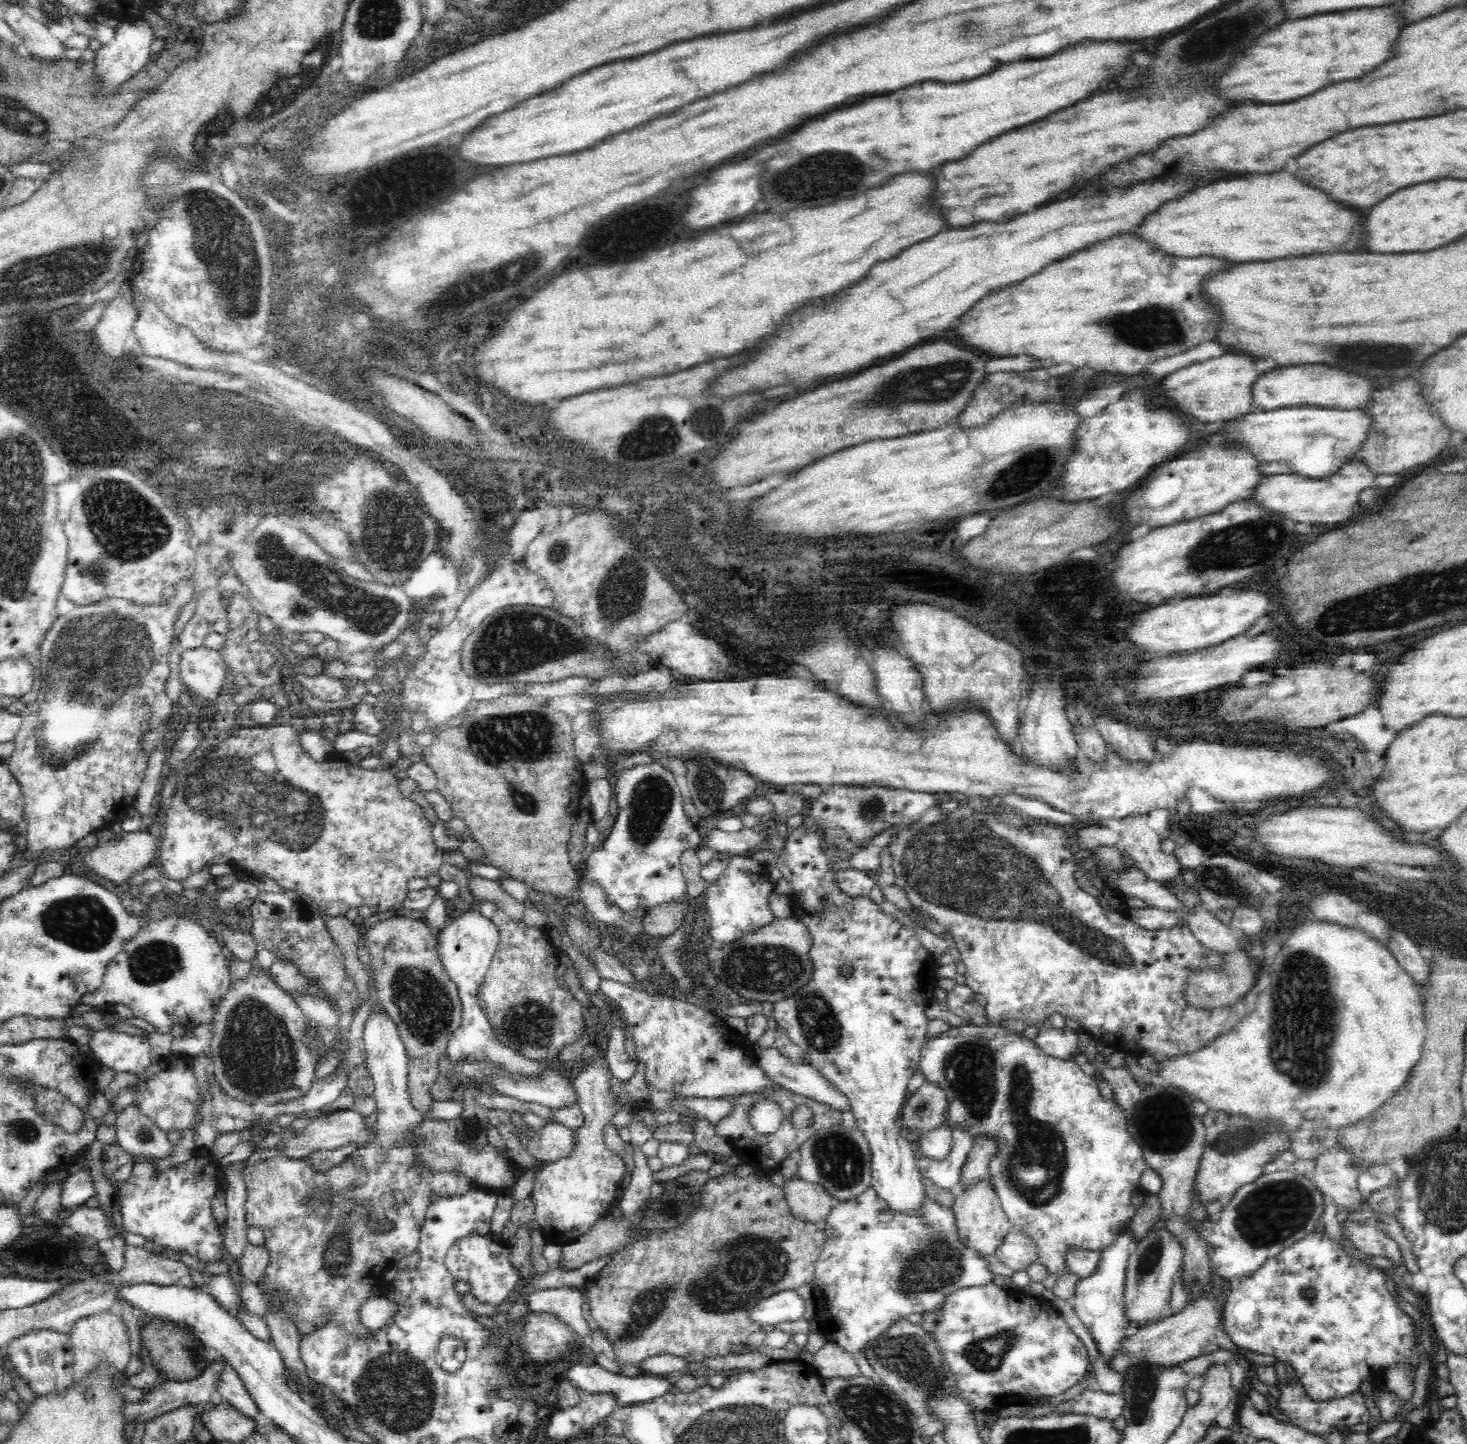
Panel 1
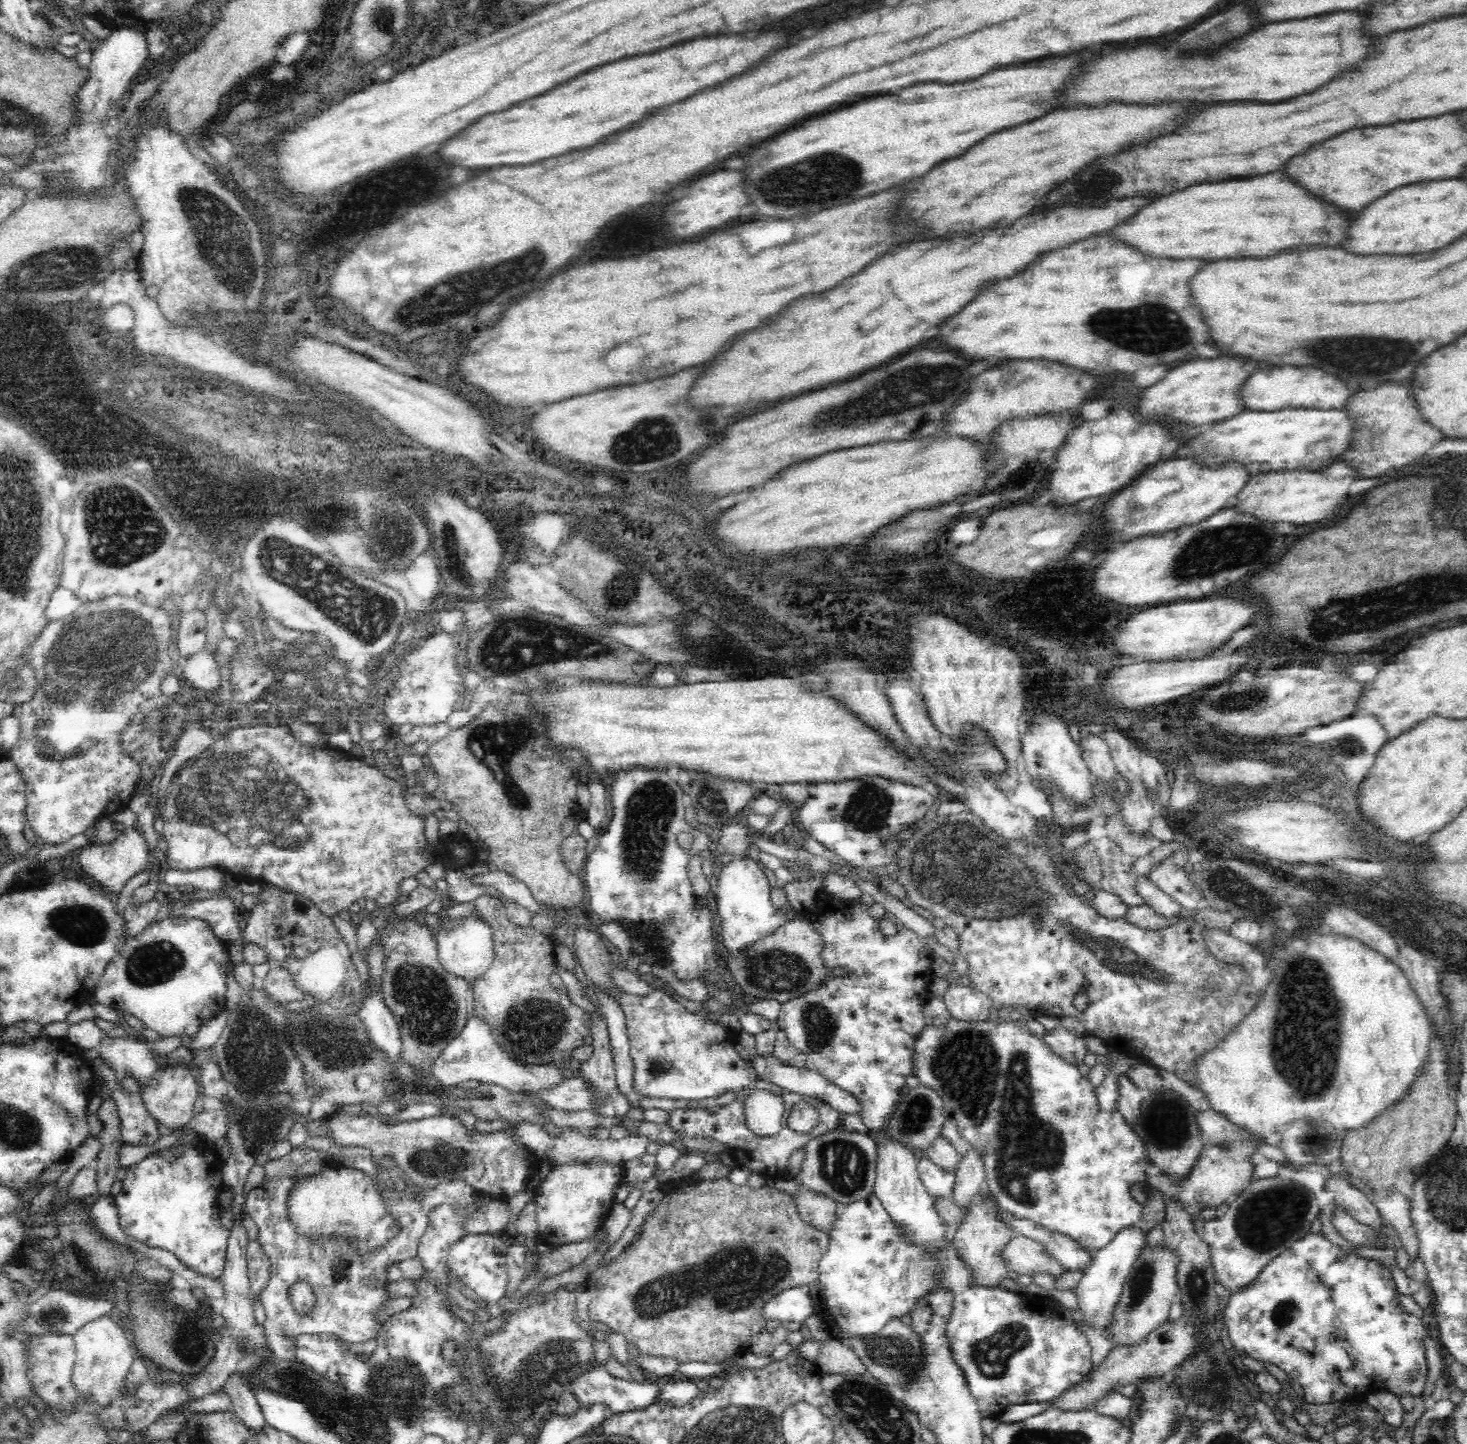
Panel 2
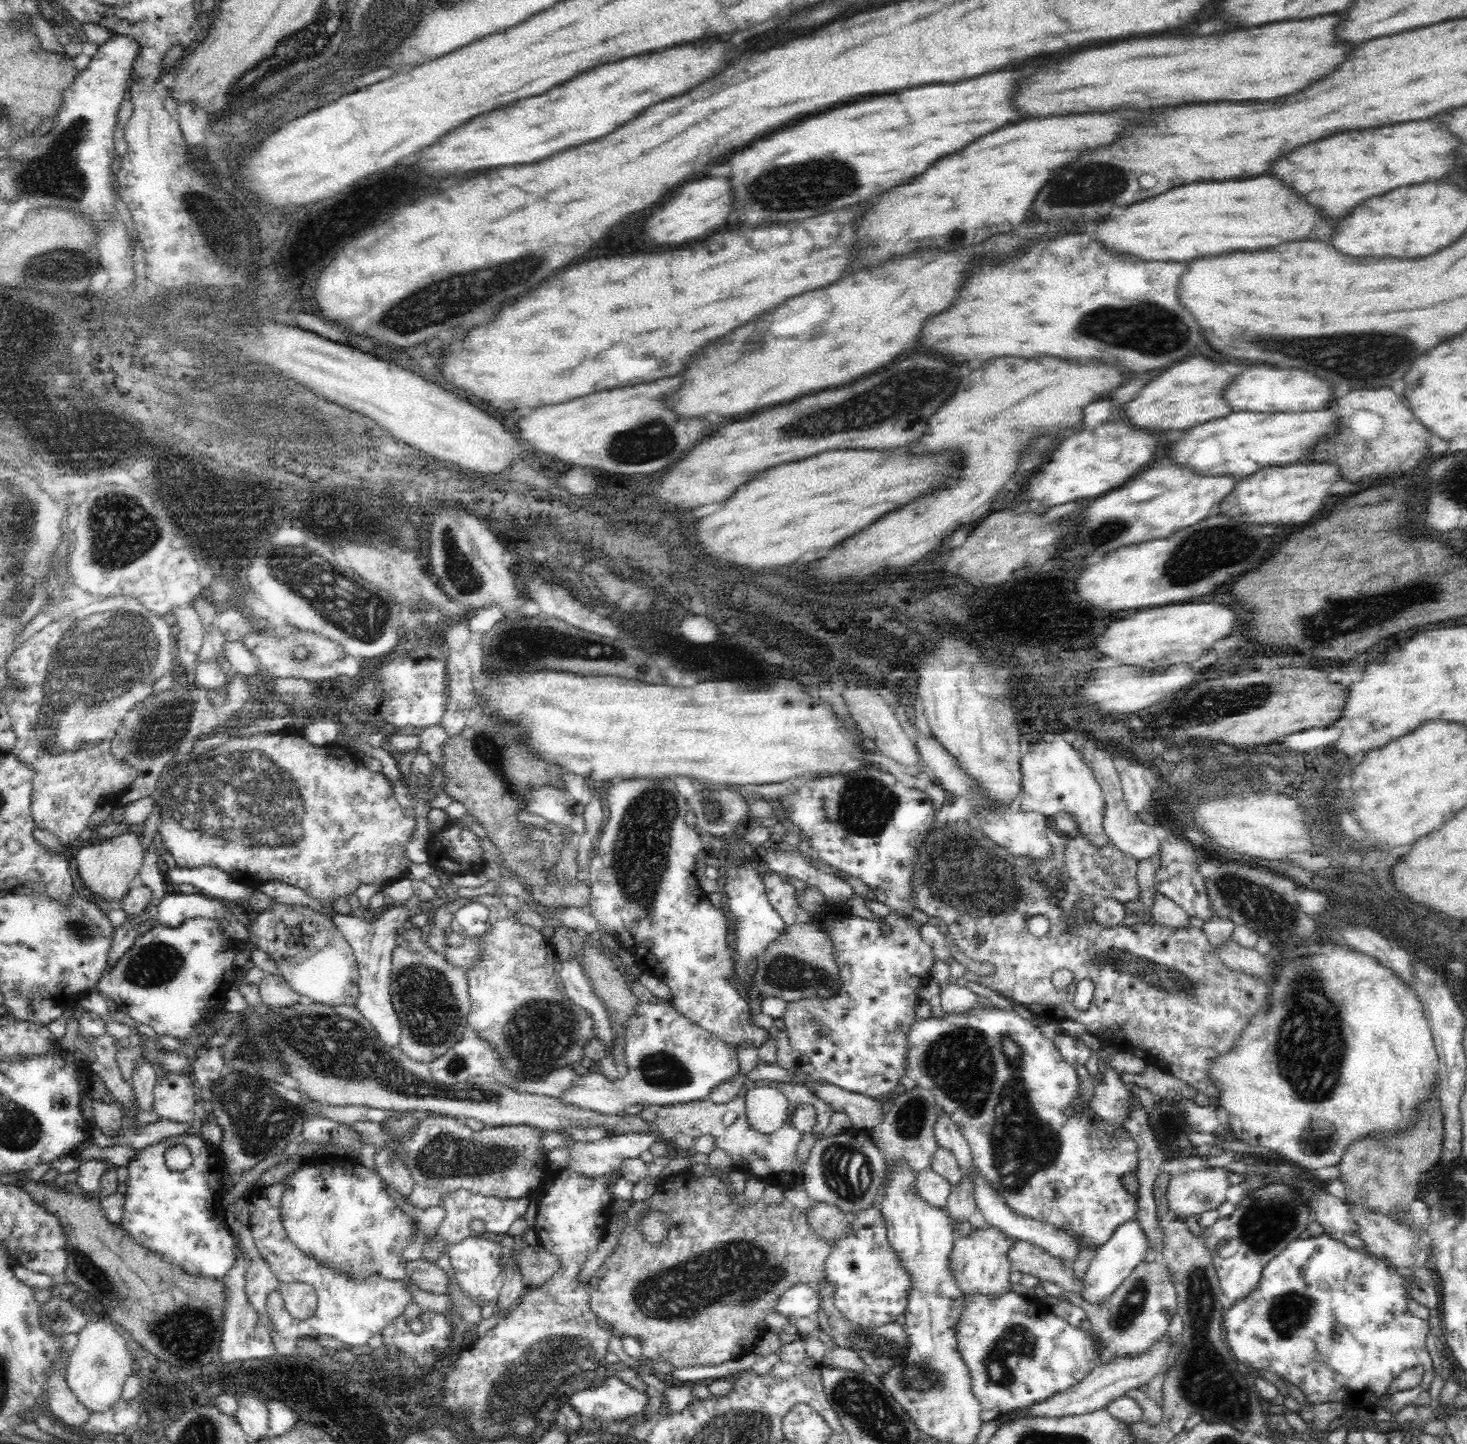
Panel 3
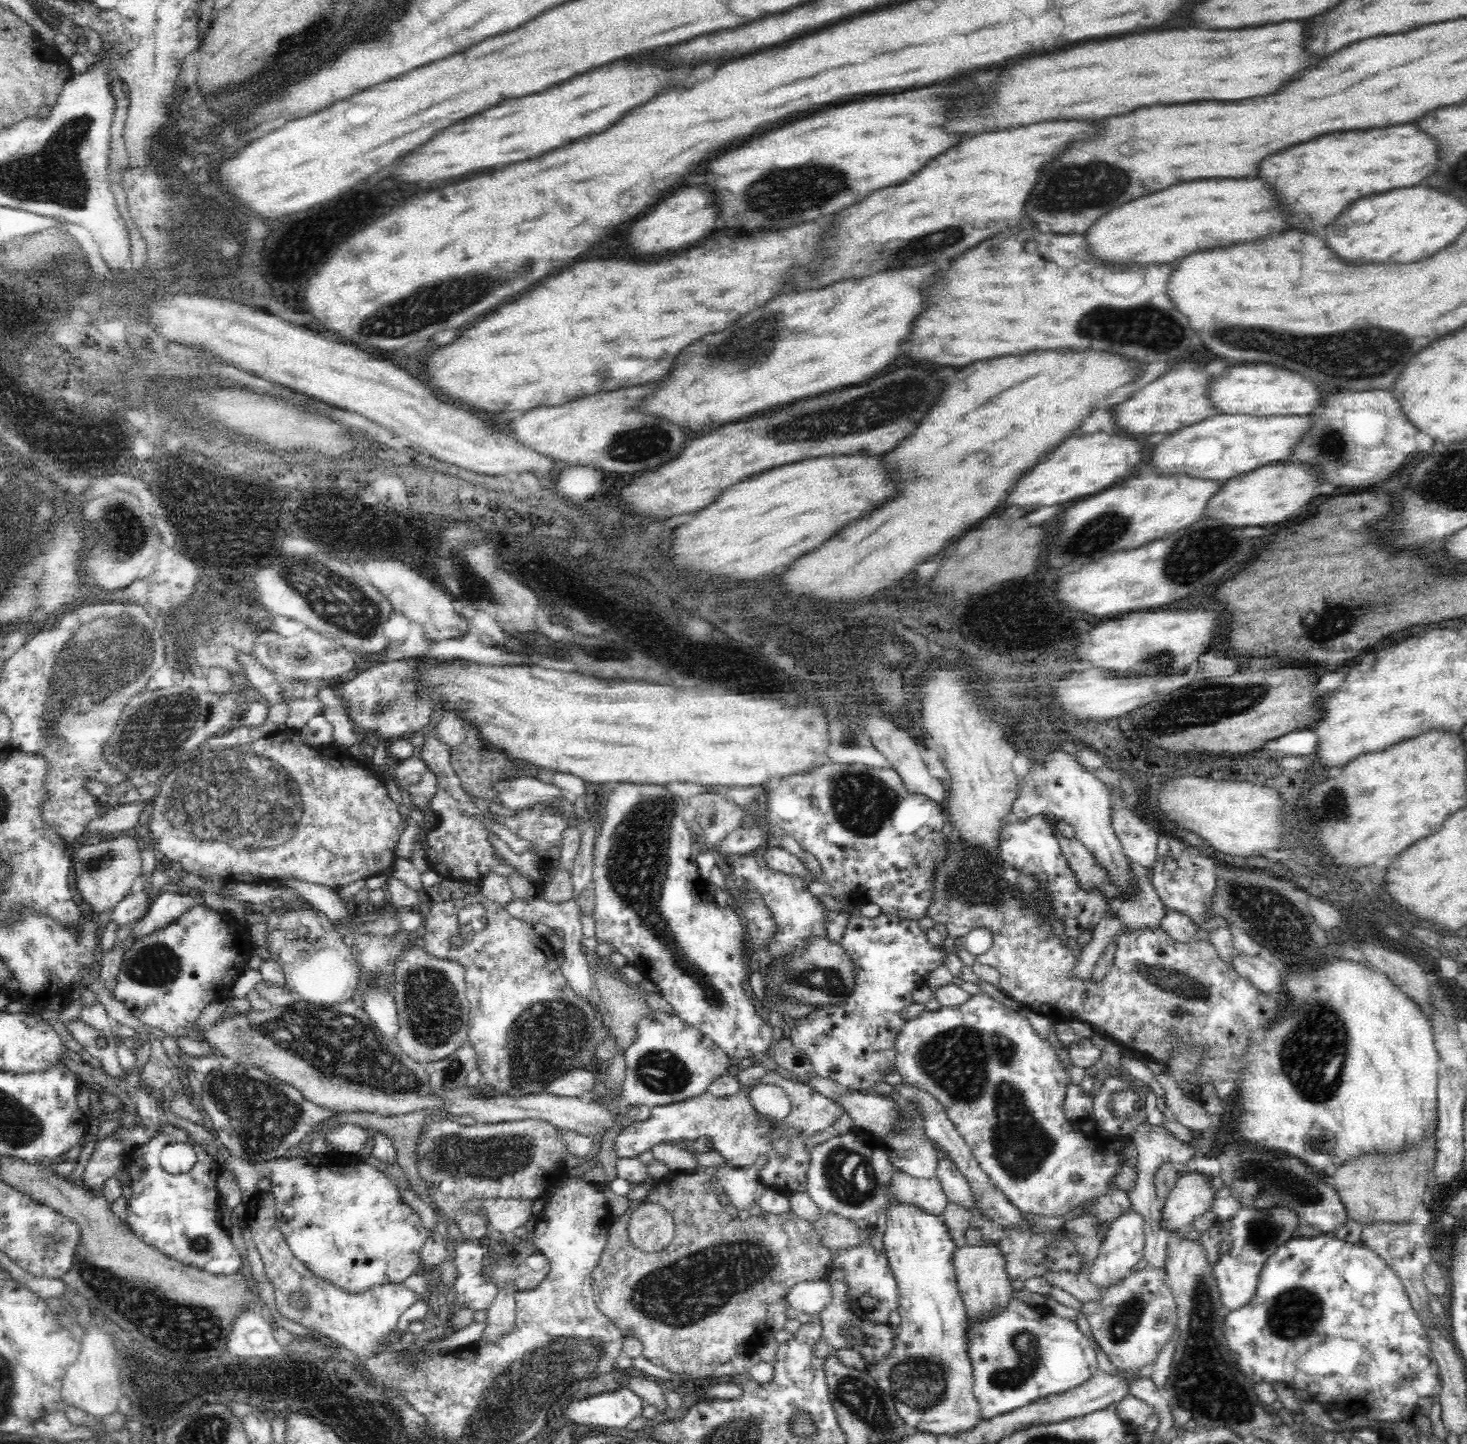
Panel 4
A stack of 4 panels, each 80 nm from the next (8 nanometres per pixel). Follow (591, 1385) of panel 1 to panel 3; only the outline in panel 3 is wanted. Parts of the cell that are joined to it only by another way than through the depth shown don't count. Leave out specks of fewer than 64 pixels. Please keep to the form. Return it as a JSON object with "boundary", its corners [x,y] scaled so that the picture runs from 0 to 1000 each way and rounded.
{"boundary":[[[421,953],[416,954],[412,957],[402,962],[391,964],[389,968],[389,974],[398,983],[408,983],[420,985],[429,983],[430,981],[437,980],[440,976],[442,969],[438,965],[423,956]]]}

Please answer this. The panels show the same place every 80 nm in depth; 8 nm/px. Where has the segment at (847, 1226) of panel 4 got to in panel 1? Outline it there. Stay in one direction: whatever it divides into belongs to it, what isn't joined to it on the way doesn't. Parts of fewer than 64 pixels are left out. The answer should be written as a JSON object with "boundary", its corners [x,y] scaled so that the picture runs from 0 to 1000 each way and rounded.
{"boundary":[[[543,814],[536,817],[534,824],[540,841],[556,849],[562,848],[569,834],[569,830],[560,821],[548,819]]]}

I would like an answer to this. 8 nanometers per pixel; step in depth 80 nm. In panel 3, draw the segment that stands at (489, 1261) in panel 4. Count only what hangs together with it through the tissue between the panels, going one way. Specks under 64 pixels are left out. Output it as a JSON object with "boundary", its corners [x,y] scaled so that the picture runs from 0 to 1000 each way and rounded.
{"boundary":[[[353,861],[346,873],[341,870],[342,881],[354,879],[354,886],[358,893],[368,891],[380,880],[380,877],[382,873],[377,868],[372,866],[371,864],[360,861]]]}

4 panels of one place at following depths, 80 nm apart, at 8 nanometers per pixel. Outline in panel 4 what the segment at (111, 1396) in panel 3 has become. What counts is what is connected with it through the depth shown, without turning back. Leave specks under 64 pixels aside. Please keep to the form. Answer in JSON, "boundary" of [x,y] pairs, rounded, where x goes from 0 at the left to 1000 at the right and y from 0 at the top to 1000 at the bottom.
{"boundary":[[[60,918],[57,928],[55,928],[55,934],[52,941],[45,948],[43,953],[42,974],[52,974],[67,983],[80,977],[80,972],[85,963],[82,961],[80,947],[78,946],[78,939],[79,939],[79,935],[76,931],[76,925],[67,918]]]}

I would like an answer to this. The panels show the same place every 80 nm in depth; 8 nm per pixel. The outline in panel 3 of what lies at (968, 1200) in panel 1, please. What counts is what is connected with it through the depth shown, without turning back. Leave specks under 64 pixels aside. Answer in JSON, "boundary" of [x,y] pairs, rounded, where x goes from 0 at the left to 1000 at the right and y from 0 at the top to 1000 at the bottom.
{"boundary":[[[676,850],[673,852],[665,851],[665,853],[663,853],[658,857],[652,857],[647,872],[651,887],[657,899],[663,896],[682,898],[684,895],[689,895],[689,874],[686,870],[688,861],[691,861],[688,857]]]}

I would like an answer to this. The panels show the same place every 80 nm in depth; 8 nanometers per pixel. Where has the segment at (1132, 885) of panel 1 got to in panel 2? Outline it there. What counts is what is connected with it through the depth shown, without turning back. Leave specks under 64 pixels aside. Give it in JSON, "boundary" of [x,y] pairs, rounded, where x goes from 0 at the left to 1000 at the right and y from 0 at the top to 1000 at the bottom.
{"boundary":[[[776,607],[774,612],[774,614],[775,615],[776,619],[779,620],[781,627],[785,628],[785,632],[793,636],[803,637],[806,629],[802,623],[791,616],[785,609]]]}

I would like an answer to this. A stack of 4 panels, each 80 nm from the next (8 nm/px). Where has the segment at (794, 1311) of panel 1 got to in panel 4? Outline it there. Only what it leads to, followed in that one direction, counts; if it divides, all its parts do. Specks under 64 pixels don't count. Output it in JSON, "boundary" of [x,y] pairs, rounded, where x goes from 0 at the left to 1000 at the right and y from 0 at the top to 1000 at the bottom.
{"boundary":[[[562,884],[559,886],[545,888],[538,894],[536,900],[543,909],[557,910],[569,900],[567,889]]]}

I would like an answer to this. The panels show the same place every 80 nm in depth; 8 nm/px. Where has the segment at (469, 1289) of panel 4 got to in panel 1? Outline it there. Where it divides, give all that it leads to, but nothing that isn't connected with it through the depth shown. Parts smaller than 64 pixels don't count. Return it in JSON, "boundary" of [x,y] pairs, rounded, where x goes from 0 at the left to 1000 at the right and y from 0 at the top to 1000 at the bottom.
{"boundary":[[[333,855],[332,856],[320,855],[308,862],[308,864],[307,864],[303,870],[303,876],[307,882],[310,885],[310,887],[317,886],[320,889],[322,891],[321,895],[327,902],[339,905],[344,900],[347,899],[350,893],[352,893],[352,887],[357,884],[353,884],[352,879],[349,877],[346,868],[348,868],[348,861],[343,859],[339,855]]]}

